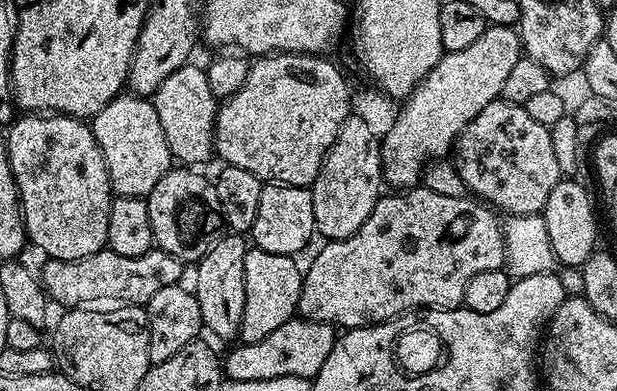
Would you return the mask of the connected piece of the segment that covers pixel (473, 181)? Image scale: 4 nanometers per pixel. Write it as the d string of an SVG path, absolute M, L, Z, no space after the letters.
M502 99L489 103L489 107L485 107L485 111L481 111L481 115L474 117L463 128L457 148L453 153L453 161L464 186L480 202L486 203L496 210L504 209L504 214L507 215L542 214L545 203L549 199L549 191L553 191L553 187L557 187L557 183L561 180L557 158L553 155L550 128L535 122L529 115L529 111L525 111L523 105L509 103Z

